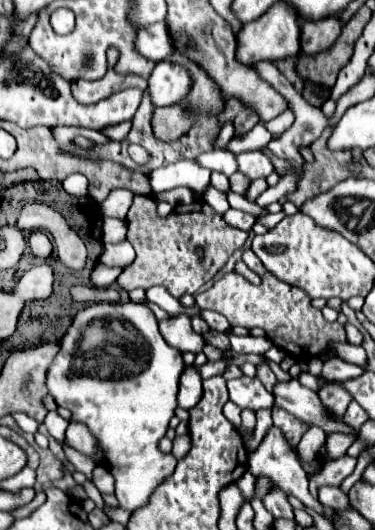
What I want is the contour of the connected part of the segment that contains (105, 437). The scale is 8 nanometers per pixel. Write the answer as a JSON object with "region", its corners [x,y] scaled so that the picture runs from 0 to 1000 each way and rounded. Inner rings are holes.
{"region":[[[251,572],[240,579],[229,579],[224,587],[213,587],[187,621],[176,625],[176,632],[165,636],[165,655],[160,666],[144,674],[128,704],[123,704],[123,734],[128,745],[144,749],[155,768],[176,768],[192,779],[192,794],[224,798],[235,806],[235,813],[256,825],[261,832],[261,847],[277,858],[277,874],[288,877],[293,892],[309,904],[309,938],[320,945],[320,957],[336,964],[357,964],[379,953],[395,949],[405,926],[448,900],[464,892],[469,881],[469,866],[464,858],[437,858],[421,847],[421,832],[443,821],[448,813],[448,798],[464,787],[464,775],[475,768],[469,745],[475,745],[475,715],[491,700],[491,681],[485,681],[485,666],[464,655],[453,655],[427,625],[421,625],[421,606],[411,598],[411,591],[389,579],[389,575],[363,575],[363,572]],[[363,583],[373,583],[373,598],[363,602]],[[251,602],[315,602],[331,609],[331,617],[341,625],[352,625],[357,632],[357,658],[368,662],[368,708],[363,711],[315,711],[315,715],[261,715],[261,711],[240,711],[229,700],[224,708],[213,704],[213,681],[197,681],[197,662],[208,655],[208,643],[219,640],[219,617],[240,613]]]}

